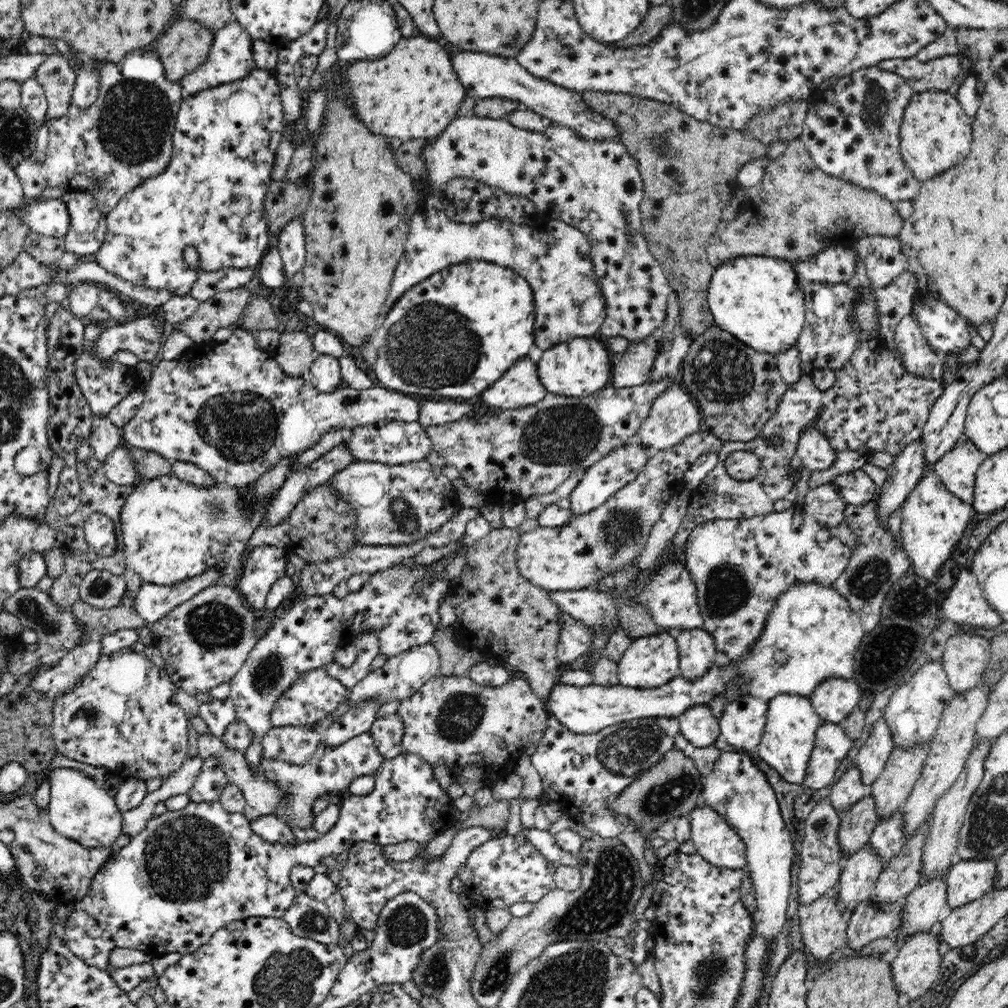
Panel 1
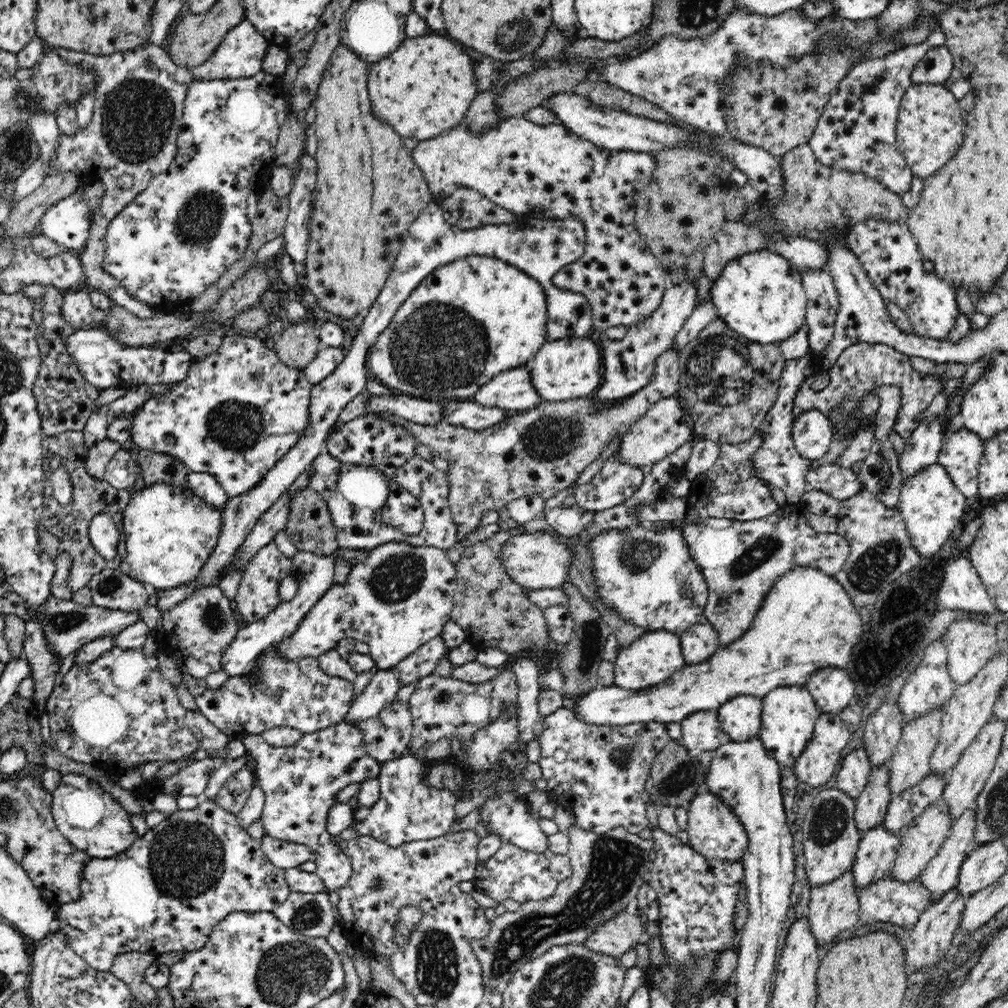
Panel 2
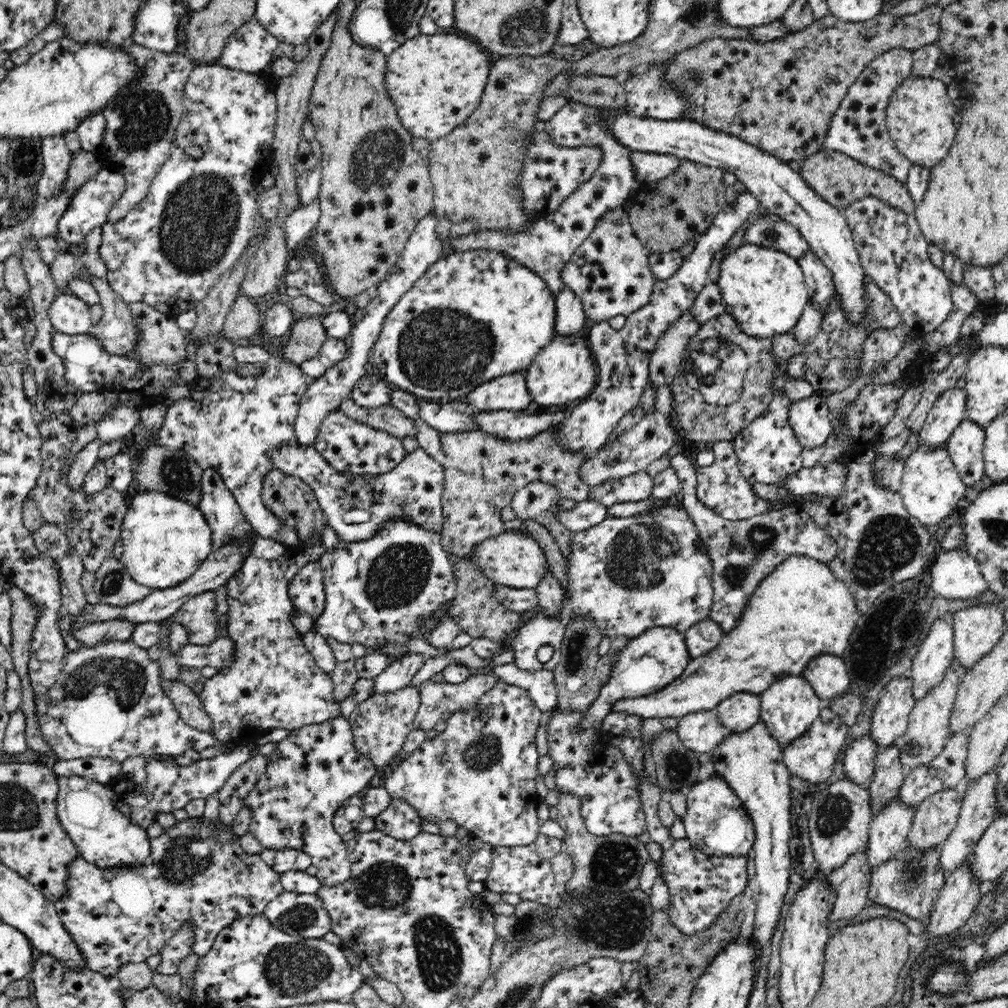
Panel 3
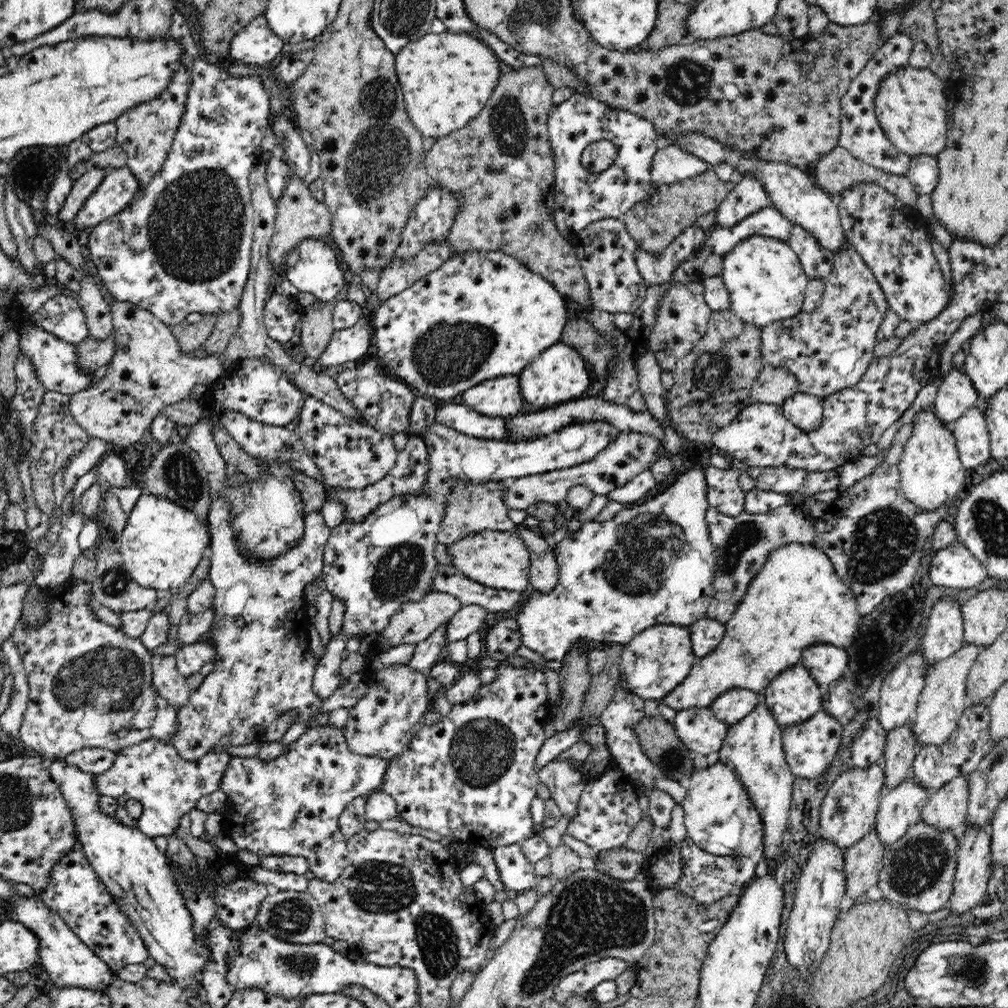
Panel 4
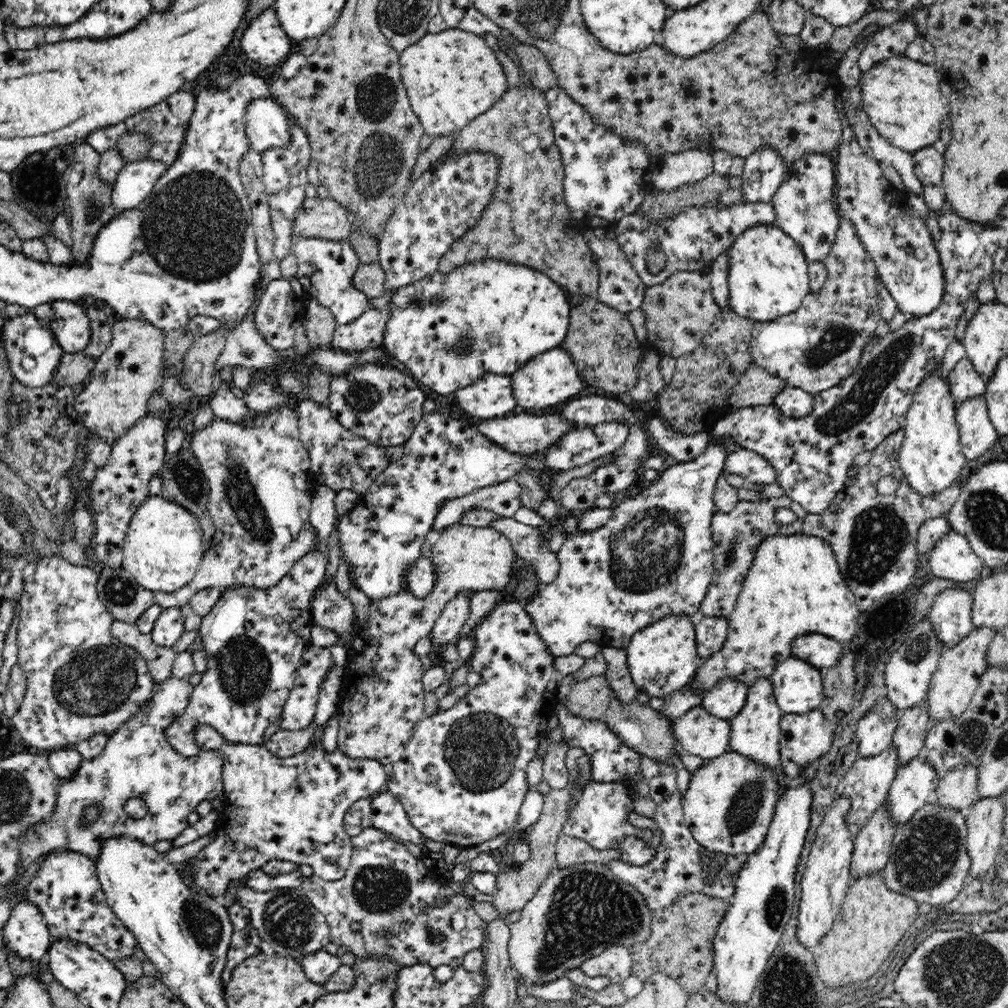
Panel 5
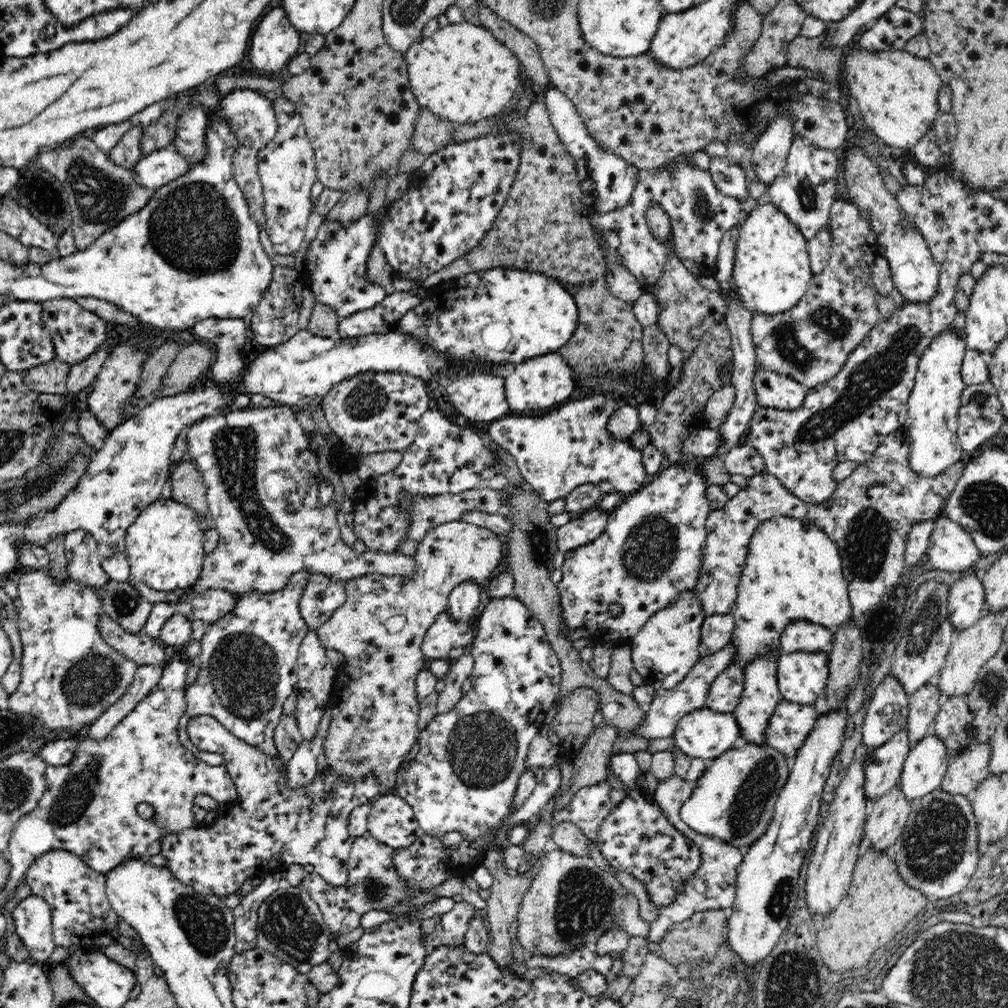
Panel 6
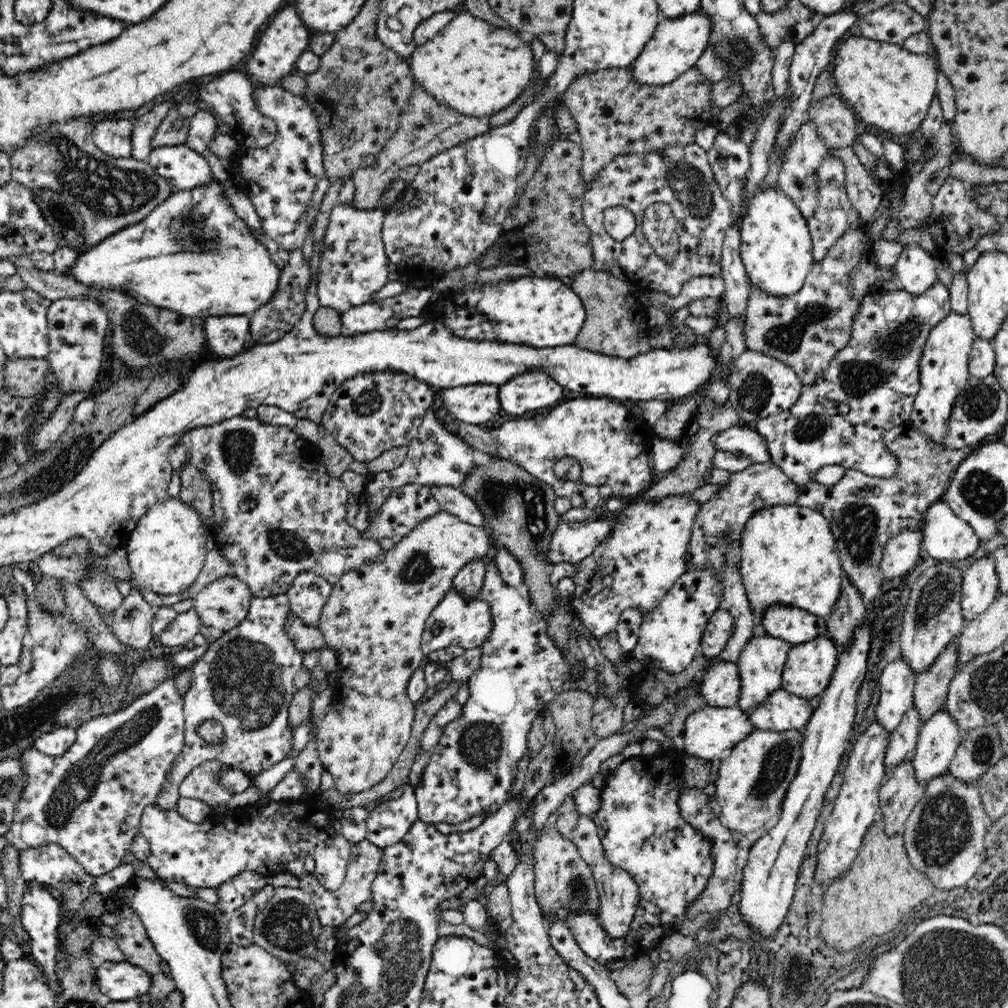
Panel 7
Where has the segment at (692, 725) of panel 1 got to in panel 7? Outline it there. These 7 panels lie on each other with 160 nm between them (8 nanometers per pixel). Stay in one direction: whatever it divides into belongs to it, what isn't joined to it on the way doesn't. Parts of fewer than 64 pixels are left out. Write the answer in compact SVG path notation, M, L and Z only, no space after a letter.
M737 704L728 708L702 705L696 711L690 713L684 722L682 750L684 750L686 755L707 761L718 760L724 750L734 748L736 744L744 740L754 730L755 728L750 717Z

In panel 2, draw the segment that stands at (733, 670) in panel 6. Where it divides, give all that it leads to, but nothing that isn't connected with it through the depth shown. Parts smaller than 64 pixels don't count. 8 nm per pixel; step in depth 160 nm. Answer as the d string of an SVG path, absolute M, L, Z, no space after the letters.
M740 695L728 700L718 710L719 721L732 742L747 741L759 736L763 702L761 698Z

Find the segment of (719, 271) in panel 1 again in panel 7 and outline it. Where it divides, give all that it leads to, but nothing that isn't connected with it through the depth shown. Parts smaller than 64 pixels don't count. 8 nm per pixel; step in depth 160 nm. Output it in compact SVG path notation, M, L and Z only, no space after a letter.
M777 188L758 190L749 202L742 220L740 229L740 257L751 285L772 297L783 297L796 294L809 275L815 263L812 254L812 237L806 219L802 217L800 209L792 203L784 191Z

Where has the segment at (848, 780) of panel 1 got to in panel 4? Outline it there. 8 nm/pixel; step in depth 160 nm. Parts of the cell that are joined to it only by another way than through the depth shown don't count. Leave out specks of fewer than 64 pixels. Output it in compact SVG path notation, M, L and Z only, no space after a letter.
M877 717L867 720L850 747L854 768L865 769L880 760L884 754L886 736Z

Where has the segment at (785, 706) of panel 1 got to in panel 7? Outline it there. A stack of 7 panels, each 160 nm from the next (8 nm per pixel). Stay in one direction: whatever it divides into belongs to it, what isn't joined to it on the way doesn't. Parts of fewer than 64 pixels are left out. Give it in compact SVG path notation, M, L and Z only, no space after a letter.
M828 636L816 637L814 640L794 645L787 654L787 660L781 676L781 688L803 699L821 695L836 670L839 658L836 644Z

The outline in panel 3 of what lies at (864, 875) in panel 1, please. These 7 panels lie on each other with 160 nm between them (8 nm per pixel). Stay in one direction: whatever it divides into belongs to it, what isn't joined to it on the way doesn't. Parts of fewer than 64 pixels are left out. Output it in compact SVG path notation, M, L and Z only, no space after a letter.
M894 800L887 804L869 823L865 854L871 870L894 860L907 843L915 810Z

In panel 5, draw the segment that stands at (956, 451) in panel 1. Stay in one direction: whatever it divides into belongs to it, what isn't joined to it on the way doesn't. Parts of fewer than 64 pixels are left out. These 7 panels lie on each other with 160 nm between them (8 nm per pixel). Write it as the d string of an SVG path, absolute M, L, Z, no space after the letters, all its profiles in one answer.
M984 396L960 404L955 416L966 460L980 458L1000 438L990 422Z

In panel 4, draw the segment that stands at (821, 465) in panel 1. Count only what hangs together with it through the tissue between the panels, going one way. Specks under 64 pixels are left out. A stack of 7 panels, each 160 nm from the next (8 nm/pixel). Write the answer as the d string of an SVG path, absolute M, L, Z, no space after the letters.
M800 392L785 402L783 415L798 429L815 431L824 419L824 398Z

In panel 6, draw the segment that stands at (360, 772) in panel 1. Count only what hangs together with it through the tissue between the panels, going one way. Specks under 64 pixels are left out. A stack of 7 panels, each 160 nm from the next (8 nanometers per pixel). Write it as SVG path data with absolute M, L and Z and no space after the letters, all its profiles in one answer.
M202 715L189 719L186 730L196 748L204 752L217 752L223 756L225 760L223 764L236 787L236 799L242 814L224 816L206 831L196 825L161 838L160 854L168 859L168 871L172 872L177 880L185 886L194 888L199 894L222 898L238 893L246 880L254 878L262 880L267 875L284 872L290 864L302 866L309 864L327 884L336 887L346 884L349 878L348 861L355 839L348 830L348 816L360 804L366 804L376 794L386 792L375 774L368 774L362 778L349 778L349 776L340 776L335 770L327 767L324 770L316 770L316 776L312 778L310 784L291 788L287 785L286 763L274 756L268 756L257 746L236 738L213 716Z

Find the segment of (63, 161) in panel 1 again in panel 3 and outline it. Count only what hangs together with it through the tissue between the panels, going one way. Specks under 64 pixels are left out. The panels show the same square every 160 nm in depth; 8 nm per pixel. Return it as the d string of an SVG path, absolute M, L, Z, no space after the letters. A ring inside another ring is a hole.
M133 43L120 49L134 61L136 80L128 82L101 110L106 119L106 130L96 155L102 161L103 168L118 172L126 180L124 192L114 202L104 223L121 221L146 198L156 174L170 156L175 132L185 110L185 86L196 67L190 56L175 51L160 52ZM102 225L93 228L85 238L86 247L83 253L71 250L66 254L59 254L51 264L51 273L56 286L65 290L67 284L74 279L88 281L94 277L107 278L107 266L101 259L99 248L102 237Z

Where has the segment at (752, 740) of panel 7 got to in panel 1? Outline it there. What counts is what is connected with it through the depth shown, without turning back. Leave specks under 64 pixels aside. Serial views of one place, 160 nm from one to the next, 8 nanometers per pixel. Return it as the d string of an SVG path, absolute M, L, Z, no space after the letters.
M697 806L688 815L692 844L701 858L716 867L747 870L745 842L712 807Z

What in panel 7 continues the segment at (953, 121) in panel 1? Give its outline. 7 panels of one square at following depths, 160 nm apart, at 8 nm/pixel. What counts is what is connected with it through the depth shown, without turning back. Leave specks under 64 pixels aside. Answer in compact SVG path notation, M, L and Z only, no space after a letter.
M850 36L844 40L834 56L831 74L836 93L866 124L887 132L891 139L910 136L920 128L926 113L931 112L933 98L937 96L939 73L936 59L928 53L916 54L902 44L881 43Z

